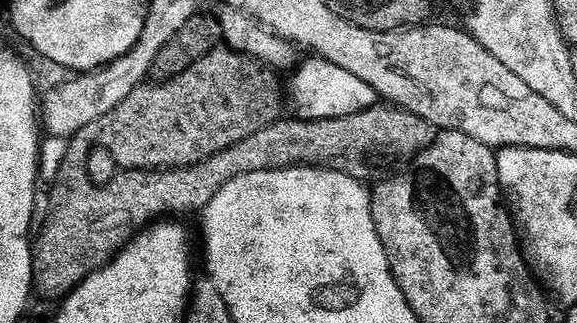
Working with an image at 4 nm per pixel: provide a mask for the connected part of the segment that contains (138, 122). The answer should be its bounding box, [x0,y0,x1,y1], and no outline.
[95,45,283,171]

